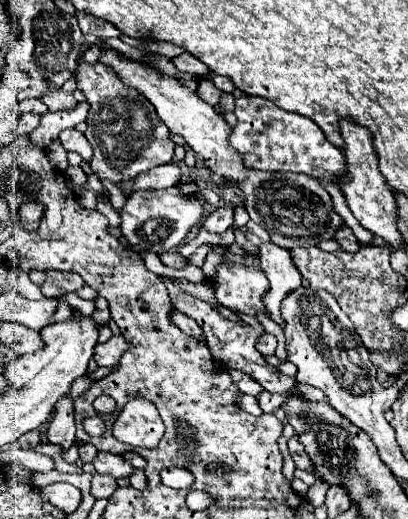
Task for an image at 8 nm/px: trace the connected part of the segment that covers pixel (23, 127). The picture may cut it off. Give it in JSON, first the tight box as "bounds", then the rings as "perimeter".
{"bounds":[16,113,38,135],"perimeter":[[[24,113],[24,115],[20,117],[20,121],[18,121],[16,135],[20,135],[20,133],[30,133],[30,131],[34,131],[36,125],[38,125],[38,115],[34,115],[34,113]]]}

